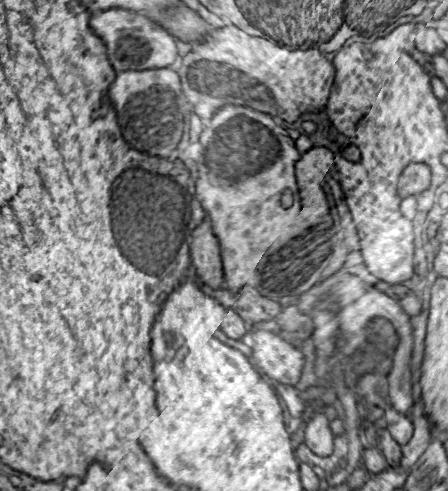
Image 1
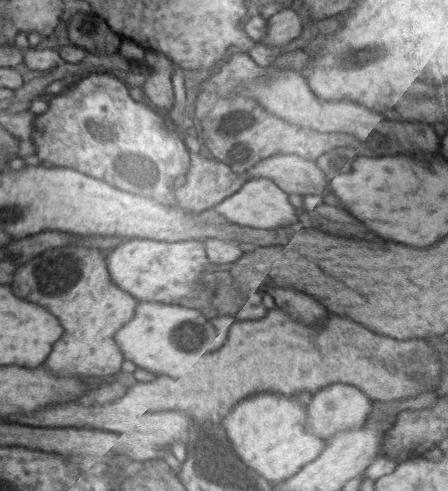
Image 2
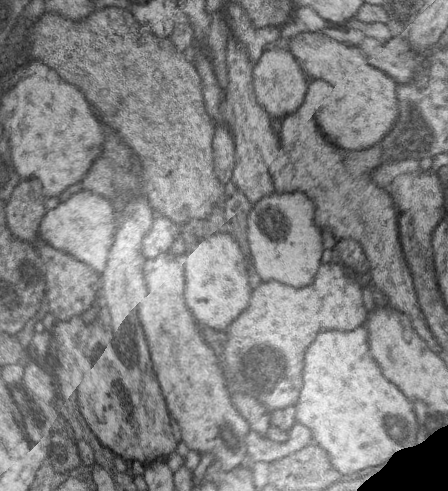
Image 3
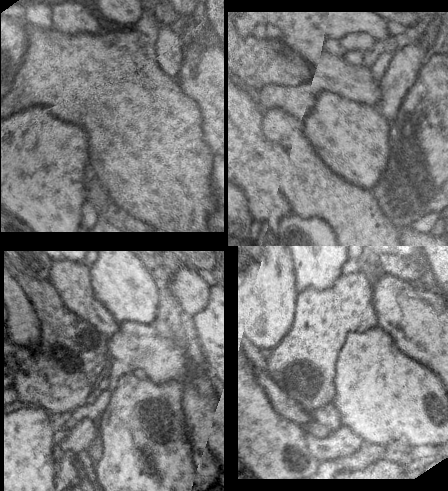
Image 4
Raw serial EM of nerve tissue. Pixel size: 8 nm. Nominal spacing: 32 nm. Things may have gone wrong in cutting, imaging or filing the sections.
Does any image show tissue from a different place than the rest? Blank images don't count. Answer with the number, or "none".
1

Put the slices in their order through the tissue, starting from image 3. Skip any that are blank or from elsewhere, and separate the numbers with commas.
3, 2, 4

